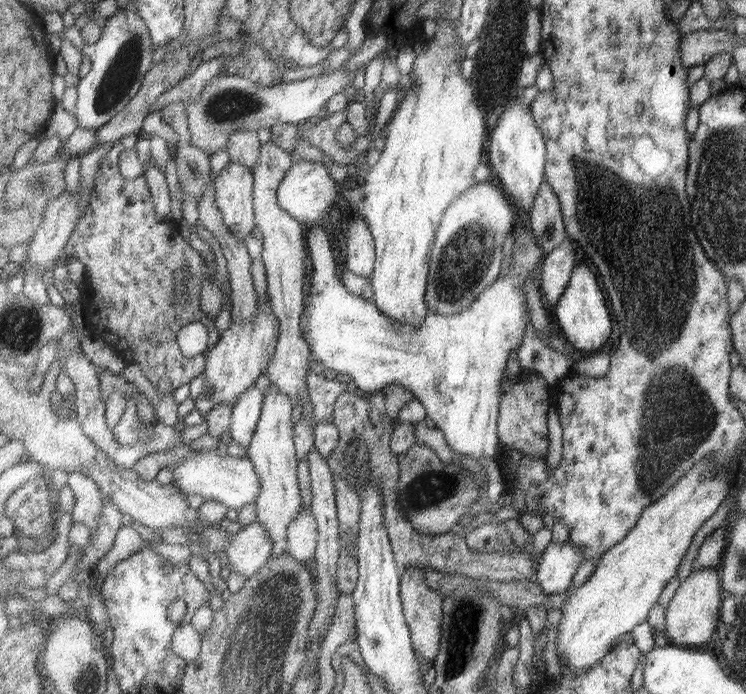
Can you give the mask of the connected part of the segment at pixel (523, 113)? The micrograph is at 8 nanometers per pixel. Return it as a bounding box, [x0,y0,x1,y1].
[489,98,547,211]

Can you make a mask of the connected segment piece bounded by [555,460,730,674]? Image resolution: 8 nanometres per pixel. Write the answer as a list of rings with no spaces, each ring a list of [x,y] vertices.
[[[701,460],[693,467],[679,483],[672,486],[660,500],[651,507],[644,510],[637,526],[627,535],[627,538],[613,546],[601,556],[600,563],[595,569],[595,574],[587,583],[573,587],[569,600],[565,600],[560,608],[562,618],[557,626],[558,636],[556,639],[556,652],[563,656],[563,664],[571,668],[575,674],[589,672],[612,652],[617,640],[623,635],[631,633],[639,624],[649,619],[649,613],[657,606],[659,596],[667,588],[667,584],[678,574],[682,561],[684,560],[697,531],[701,530],[703,524],[713,517],[721,506],[726,502],[725,496],[729,494],[727,473],[730,469],[717,472],[713,460]]]

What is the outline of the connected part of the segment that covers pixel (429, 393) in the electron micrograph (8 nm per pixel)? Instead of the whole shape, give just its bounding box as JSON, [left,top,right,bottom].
[302,226,547,459]

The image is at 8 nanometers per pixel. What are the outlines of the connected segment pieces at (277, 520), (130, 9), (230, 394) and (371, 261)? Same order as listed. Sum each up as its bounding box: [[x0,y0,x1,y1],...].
[[247,383,303,560],[74,2,154,130],[196,300,281,416],[347,220,376,278]]

